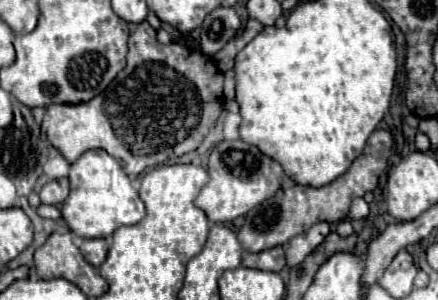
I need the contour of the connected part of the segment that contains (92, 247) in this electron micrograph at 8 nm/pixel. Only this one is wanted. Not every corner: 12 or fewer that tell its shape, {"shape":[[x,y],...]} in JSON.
{"shape":[[103,238],[83,240],[81,254],[93,264],[101,266],[109,244]]}

